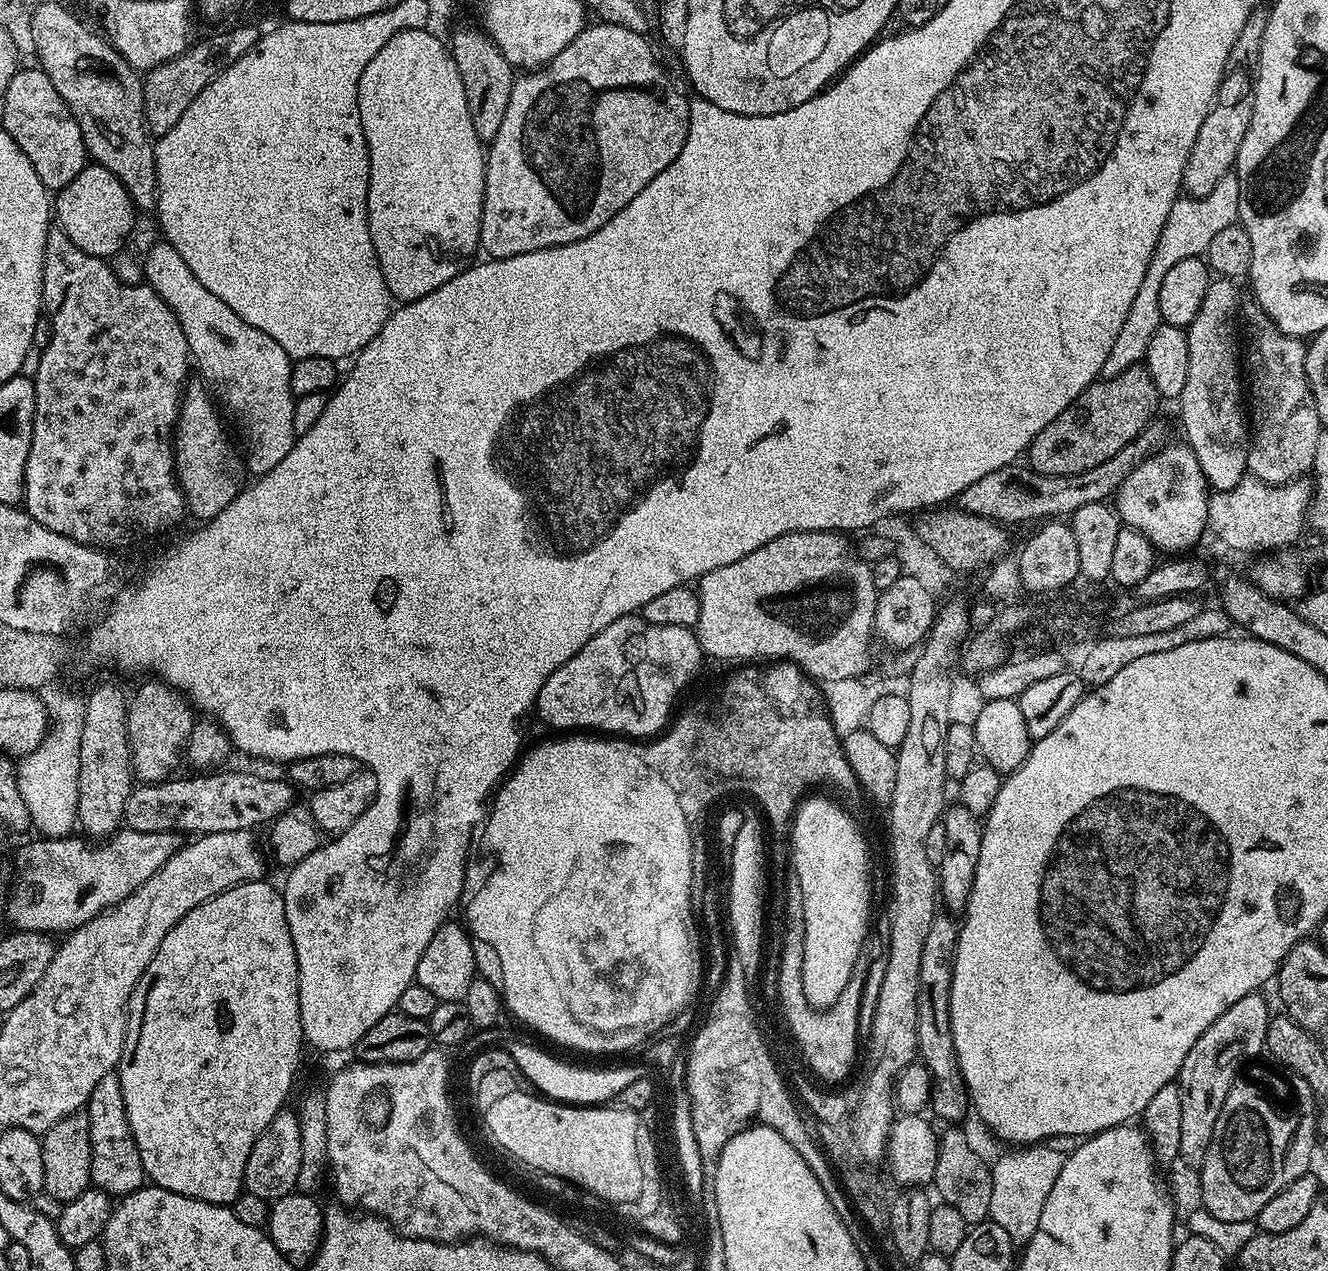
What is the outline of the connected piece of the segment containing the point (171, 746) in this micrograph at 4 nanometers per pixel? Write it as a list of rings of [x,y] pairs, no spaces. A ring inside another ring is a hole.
[[[148,678],[144,685],[137,690],[136,693],[131,693],[130,703],[128,706],[128,737],[130,738],[130,746],[132,747],[132,770],[135,779],[139,781],[140,784],[157,784],[160,780],[167,780],[173,775],[172,772],[176,768],[176,763],[182,760],[182,749],[185,747],[186,741],[190,738],[192,733],[192,726],[194,723],[194,709],[191,704],[188,703],[188,697],[180,691],[179,688],[171,688],[168,684],[164,683],[163,680],[159,678]]]

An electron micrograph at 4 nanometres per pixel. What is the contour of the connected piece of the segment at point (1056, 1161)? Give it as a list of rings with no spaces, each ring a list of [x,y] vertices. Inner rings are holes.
[[[1050,1144],[1024,1146],[1010,1150],[991,1165],[991,1194],[989,1219],[1010,1234],[1018,1246],[1027,1244],[1037,1229],[1042,1210],[1054,1183],[1065,1165],[1066,1154]]]

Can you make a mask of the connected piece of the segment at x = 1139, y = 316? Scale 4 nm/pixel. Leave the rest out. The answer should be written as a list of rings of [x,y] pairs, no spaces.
[[[1229,174],[1210,190],[1205,196],[1181,195],[1170,206],[1170,218],[1166,218],[1166,226],[1162,226],[1162,234],[1158,234],[1158,242],[1154,246],[1154,254],[1146,266],[1146,274],[1142,278],[1142,286],[1138,286],[1138,294],[1134,294],[1134,303],[1126,313],[1126,322],[1122,322],[1122,330],[1118,330],[1118,338],[1114,342],[1110,355],[1106,358],[1106,366],[1100,371],[1101,380],[1109,380],[1124,370],[1137,367],[1143,361],[1146,350],[1150,346],[1150,338],[1154,338],[1154,330],[1162,323],[1158,310],[1158,290],[1162,290],[1162,282],[1166,274],[1178,262],[1185,258],[1203,257],[1207,253],[1212,239],[1226,226],[1237,223],[1240,211],[1240,187],[1235,174]]]

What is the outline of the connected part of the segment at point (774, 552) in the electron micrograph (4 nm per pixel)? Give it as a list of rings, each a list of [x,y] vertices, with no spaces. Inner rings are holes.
[[[791,532],[774,538],[774,542],[766,542],[758,546],[758,550],[750,550],[746,558],[738,558],[738,562],[730,562],[730,566],[718,566],[718,570],[710,570],[710,574],[699,577],[700,609],[695,634],[700,640],[700,649],[705,657],[716,660],[740,660],[736,662],[756,662],[759,656],[772,656],[776,662],[797,664],[802,671],[808,673],[813,680],[825,682],[836,679],[861,679],[864,671],[872,664],[872,640],[876,627],[877,590],[872,577],[872,564],[865,560],[843,532]]]

